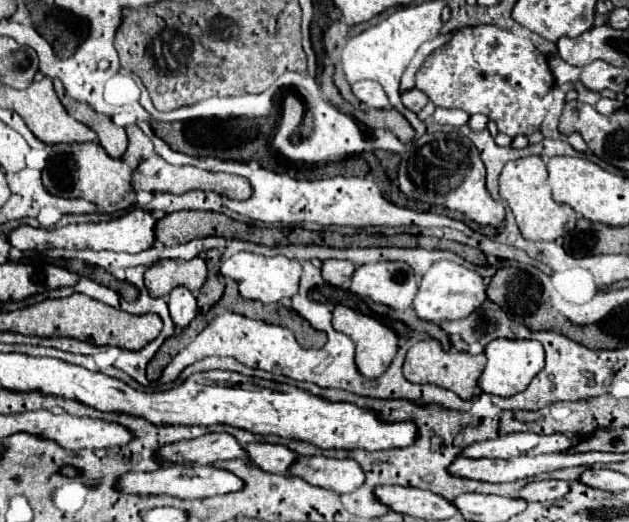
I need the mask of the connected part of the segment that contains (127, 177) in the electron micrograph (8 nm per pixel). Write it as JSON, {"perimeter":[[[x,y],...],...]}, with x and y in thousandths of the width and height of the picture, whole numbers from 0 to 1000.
{"perimeter":[[[202,241],[202,261],[205,261],[205,280],[192,303],[176,303],[157,272],[87,276],[81,284],[81,299],[68,326],[68,356],[87,375],[135,379],[154,391],[154,402],[164,410],[208,398],[215,391],[215,364],[208,360],[208,333],[215,318],[243,291],[243,276],[221,241]]]}

